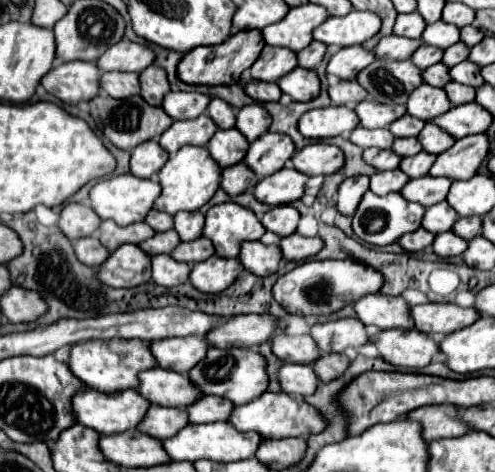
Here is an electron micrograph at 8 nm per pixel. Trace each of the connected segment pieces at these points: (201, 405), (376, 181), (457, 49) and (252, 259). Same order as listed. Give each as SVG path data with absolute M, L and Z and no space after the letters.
M203 395L191 407L187 407L191 423L213 423L213 421L227 421L227 415L235 405L229 399L219 399L215 395Z
M401 169L393 171L377 171L371 175L371 191L375 195L387 195L387 193L399 193L407 185L409 177Z
M455 43L451 45L449 49L445 49L445 55L443 55L443 63L453 67L455 63L463 63L467 61L467 55L469 55L469 47L465 43Z
M245 241L241 245L241 255L239 255L243 267L261 277L277 273L281 257L283 255L279 251L279 245L275 243L263 245L261 241Z

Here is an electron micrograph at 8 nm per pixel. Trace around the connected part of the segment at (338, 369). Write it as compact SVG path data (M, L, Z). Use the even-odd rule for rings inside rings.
M333 353L333 355L323 355L323 357L313 365L313 369L315 369L315 373L319 375L321 381L329 383L329 381L341 377L341 375L347 371L349 363L351 363L351 361L349 361L347 355L335 355L335 353Z

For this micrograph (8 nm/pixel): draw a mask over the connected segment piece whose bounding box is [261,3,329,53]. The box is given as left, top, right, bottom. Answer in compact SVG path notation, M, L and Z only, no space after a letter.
M307 3L301 7L293 7L283 21L265 27L261 33L267 45L287 47L299 53L303 51L303 47L309 47L315 27L319 27L319 23L325 23L325 19L329 19L325 7Z

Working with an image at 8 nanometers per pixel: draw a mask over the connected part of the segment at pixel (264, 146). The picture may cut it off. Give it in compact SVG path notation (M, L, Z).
M265 133L261 139L251 143L245 163L259 175L259 179L263 179L283 169L291 155L295 155L295 143L291 143L289 135Z

